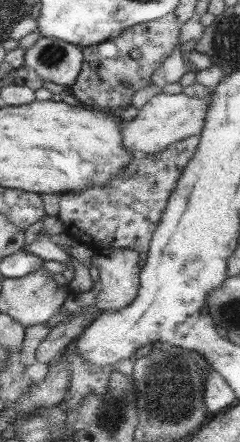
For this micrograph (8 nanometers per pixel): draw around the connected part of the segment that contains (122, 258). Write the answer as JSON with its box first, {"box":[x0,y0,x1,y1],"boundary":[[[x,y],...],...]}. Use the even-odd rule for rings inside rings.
{"box":[76,249,140,313],"boundary":[[[116,249],[97,252],[91,263],[100,271],[100,281],[93,285],[95,295],[76,295],[78,299],[96,299],[94,306],[102,313],[128,307],[138,295],[140,266],[138,251]]]}

